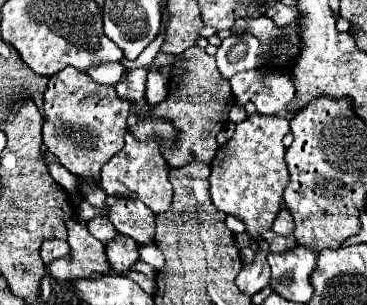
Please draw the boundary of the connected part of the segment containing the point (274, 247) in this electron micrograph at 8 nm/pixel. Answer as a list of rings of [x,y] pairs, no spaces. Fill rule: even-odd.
[[[267,231],[267,233],[265,233],[265,241],[267,241],[271,253],[283,253],[283,251],[289,251],[289,249],[293,249],[293,247],[297,245],[297,241],[293,239],[293,235],[289,235],[289,237],[279,237],[279,235],[275,235],[273,231]]]

